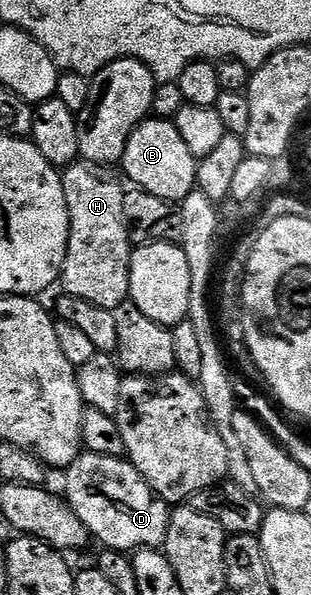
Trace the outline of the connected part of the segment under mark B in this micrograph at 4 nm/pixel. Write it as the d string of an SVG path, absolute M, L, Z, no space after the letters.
M150 116L139 123L131 140L127 140L119 166L125 169L126 176L133 181L136 189L151 192L151 196L159 196L159 200L180 204L197 189L198 161L198 158L191 156L183 136L179 136L176 121Z

